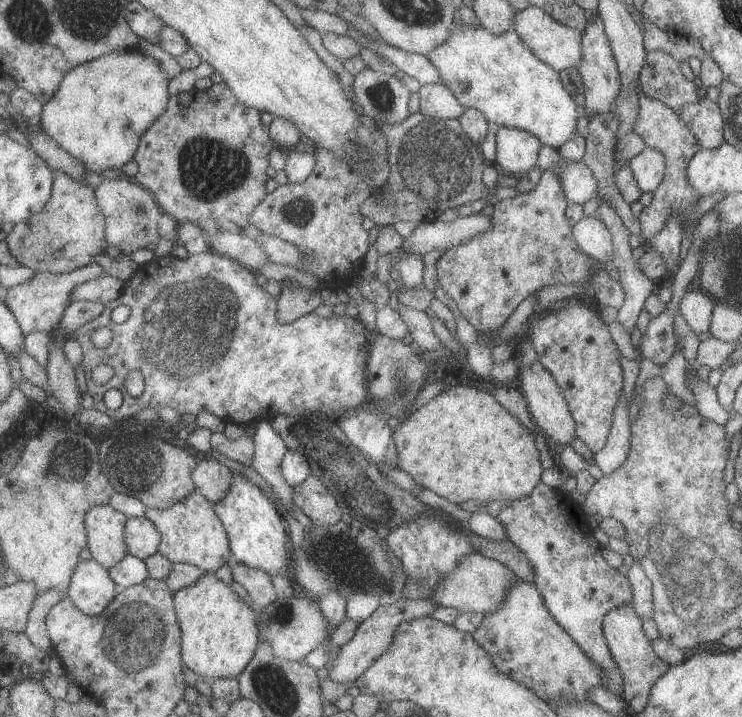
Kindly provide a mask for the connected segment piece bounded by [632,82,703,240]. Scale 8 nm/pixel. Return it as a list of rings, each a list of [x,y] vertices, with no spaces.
[[[638,82],[638,118],[636,118],[636,124],[634,124],[632,130],[644,140],[647,147],[660,150],[664,154],[666,162],[664,180],[653,193],[652,204],[644,207],[642,214],[638,216],[642,236],[649,240],[658,236],[662,228],[666,226],[666,222],[670,220],[672,212],[680,212],[682,224],[684,224],[684,227],[688,226],[688,210],[694,209],[700,197],[696,194],[696,190],[692,190],[692,184],[686,178],[686,168],[688,168],[688,162],[690,162],[692,156],[703,149],[698,144],[696,136],[680,120],[678,114],[675,114],[674,110],[666,106],[664,102],[648,98],[642,92],[640,82]]]

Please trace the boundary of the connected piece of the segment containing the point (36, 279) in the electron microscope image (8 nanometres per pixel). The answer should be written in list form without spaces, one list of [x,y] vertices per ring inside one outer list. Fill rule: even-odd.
[[[99,264],[82,267],[71,273],[36,272],[28,282],[9,289],[6,302],[19,318],[20,324],[27,335],[38,331],[52,333],[62,324],[68,307],[74,302],[73,294],[75,290],[88,281],[106,275],[108,275],[107,270]]]

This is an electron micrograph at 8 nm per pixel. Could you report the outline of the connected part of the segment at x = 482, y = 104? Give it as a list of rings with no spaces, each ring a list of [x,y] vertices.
[[[454,22],[452,32],[432,52],[428,52],[429,62],[438,70],[440,83],[448,86],[455,98],[465,109],[478,110],[490,123],[498,127],[518,128],[527,131],[546,146],[560,149],[577,130],[578,115],[572,94],[562,86],[558,72],[541,62],[524,46],[520,36],[513,30],[503,34],[492,34],[481,26],[464,26]]]

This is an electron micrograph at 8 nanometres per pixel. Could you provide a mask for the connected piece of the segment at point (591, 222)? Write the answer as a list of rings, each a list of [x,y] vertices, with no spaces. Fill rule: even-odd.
[[[597,215],[583,216],[580,222],[573,226],[573,236],[577,246],[585,254],[611,266],[614,259],[612,234]]]

